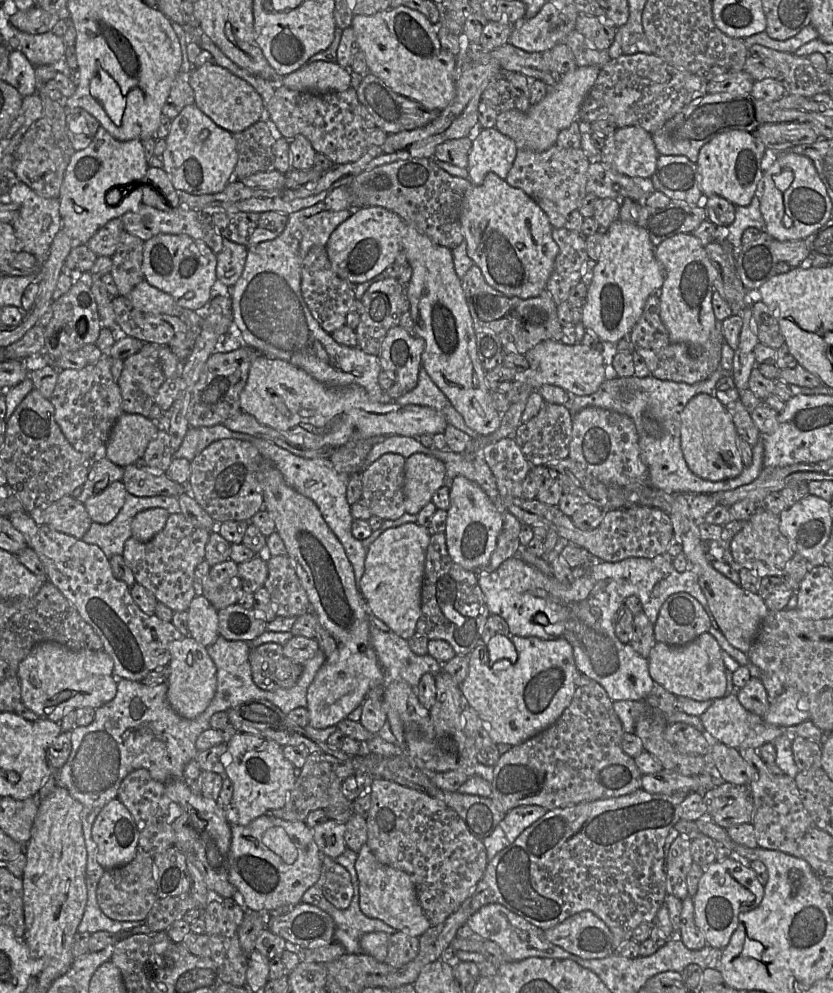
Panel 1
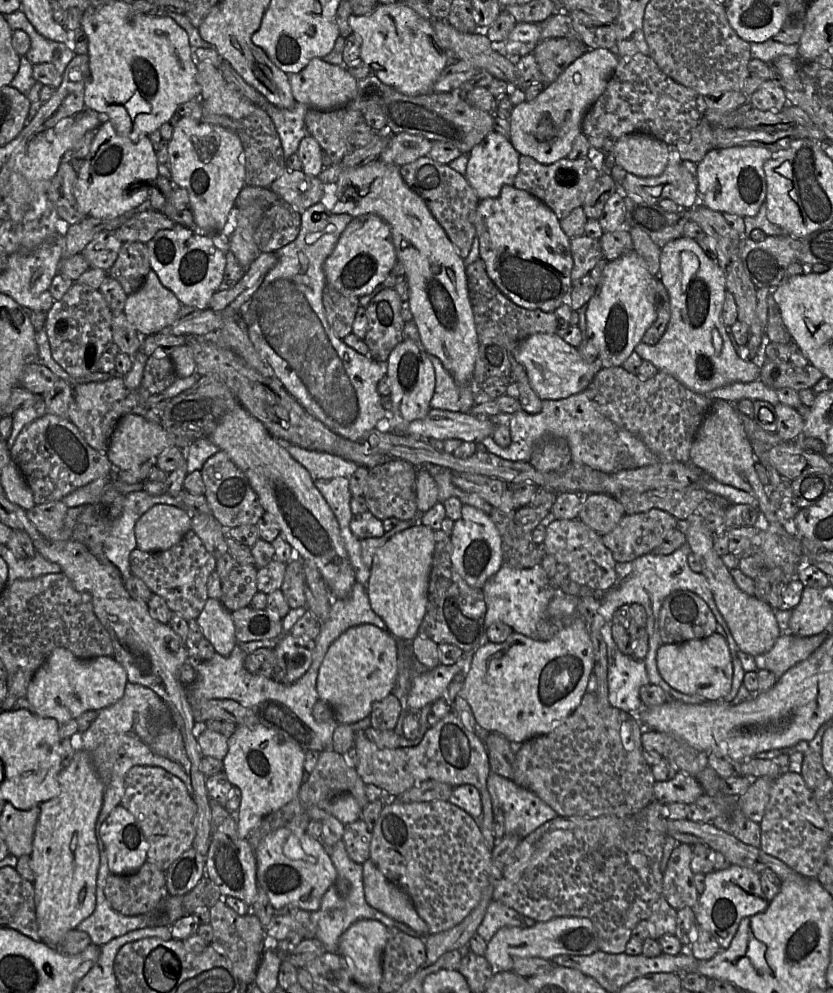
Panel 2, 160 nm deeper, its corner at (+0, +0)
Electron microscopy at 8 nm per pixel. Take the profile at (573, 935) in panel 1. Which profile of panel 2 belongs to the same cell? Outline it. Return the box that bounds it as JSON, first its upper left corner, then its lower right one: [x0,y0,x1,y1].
[484,917,598,972]

